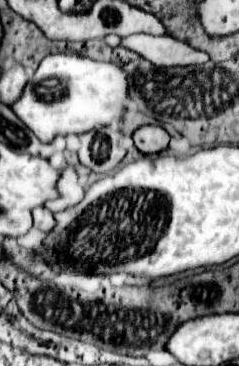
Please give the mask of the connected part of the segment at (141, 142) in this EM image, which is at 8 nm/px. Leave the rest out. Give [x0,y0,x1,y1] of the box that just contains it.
[134,125,170,155]

